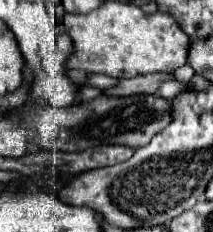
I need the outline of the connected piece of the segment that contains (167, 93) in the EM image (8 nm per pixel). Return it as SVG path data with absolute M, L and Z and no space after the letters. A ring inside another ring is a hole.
M168 80L166 84L162 84L160 86L160 90L158 90L158 94L162 96L162 98L174 98L176 94L180 94L180 92L184 92L186 90L186 86L184 84L180 84L178 80Z

